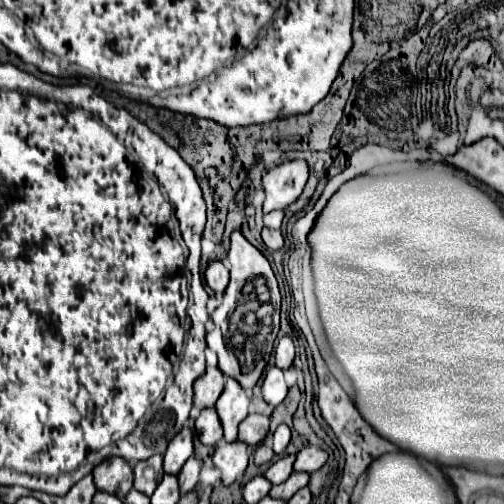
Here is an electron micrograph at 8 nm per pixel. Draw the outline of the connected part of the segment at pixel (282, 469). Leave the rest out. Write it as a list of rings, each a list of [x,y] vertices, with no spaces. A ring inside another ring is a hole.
[[[282,456],[278,458],[266,472],[264,476],[272,482],[272,484],[282,484],[288,480],[288,476],[292,474],[292,464],[294,464],[294,456]]]

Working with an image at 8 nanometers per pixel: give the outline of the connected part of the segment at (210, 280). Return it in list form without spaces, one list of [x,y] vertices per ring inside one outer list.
[[[212,262],[206,272],[204,272],[204,278],[206,278],[206,284],[216,292],[216,294],[222,294],[228,286],[228,270],[224,268],[222,262]]]

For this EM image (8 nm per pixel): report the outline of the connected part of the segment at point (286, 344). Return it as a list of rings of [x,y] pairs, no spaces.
[[[284,336],[278,340],[278,346],[274,350],[274,360],[280,370],[288,370],[294,360],[294,342],[290,336]]]

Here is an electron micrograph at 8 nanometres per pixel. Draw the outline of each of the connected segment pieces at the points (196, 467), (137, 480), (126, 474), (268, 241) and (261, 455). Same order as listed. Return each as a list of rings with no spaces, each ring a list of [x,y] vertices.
[[[192,456],[192,458],[184,464],[184,468],[178,472],[178,484],[180,484],[180,492],[182,492],[182,494],[194,490],[196,482],[198,482],[200,468],[202,468],[202,462]]]
[[[152,456],[148,460],[142,460],[134,466],[134,490],[152,496],[156,486],[160,484],[164,476],[162,470],[162,456]]]
[[[112,456],[98,464],[92,470],[94,486],[100,492],[108,492],[120,500],[132,490],[132,468],[126,460],[120,460],[118,456]]]
[[[264,228],[262,230],[262,240],[264,240],[266,248],[270,248],[270,250],[280,250],[284,246],[284,238],[282,238],[280,230],[272,232],[270,228]]]
[[[260,444],[256,448],[256,452],[254,452],[254,464],[256,466],[262,466],[262,464],[270,462],[272,458],[274,458],[274,452],[272,452],[272,448],[268,444]]]

